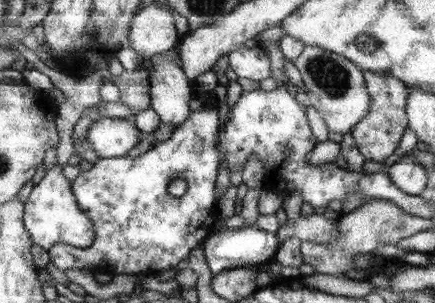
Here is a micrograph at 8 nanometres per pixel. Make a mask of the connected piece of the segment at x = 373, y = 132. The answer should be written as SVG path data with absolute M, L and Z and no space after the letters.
M364 69L363 77L366 79L367 92L371 96L371 108L367 116L351 130L354 144L367 160L390 162L395 158L395 150L406 127L409 126L404 106L406 106L406 96L410 92L406 92L405 82L402 79L397 79L391 74Z

